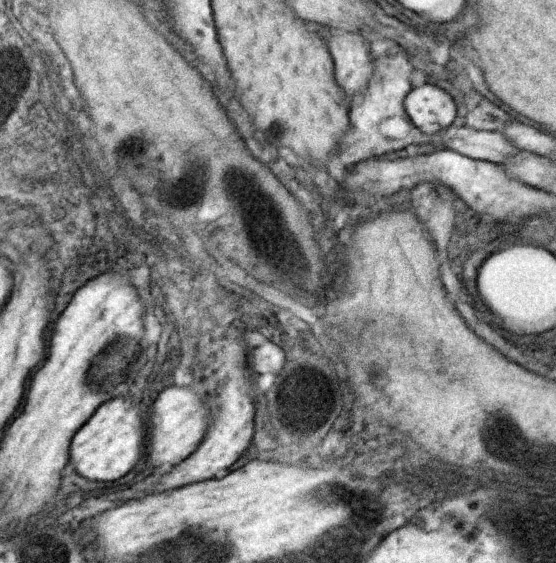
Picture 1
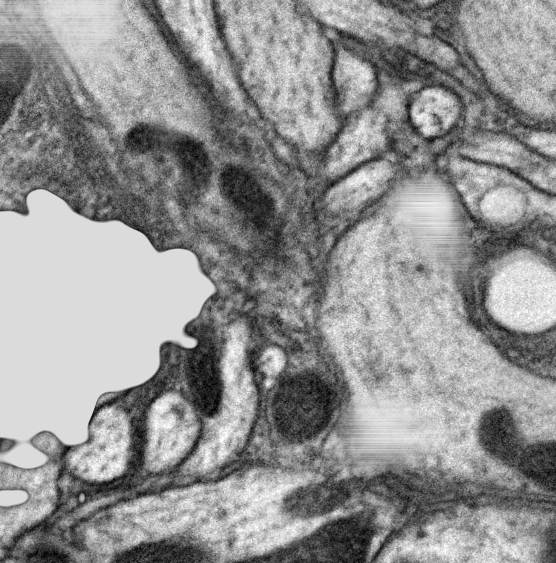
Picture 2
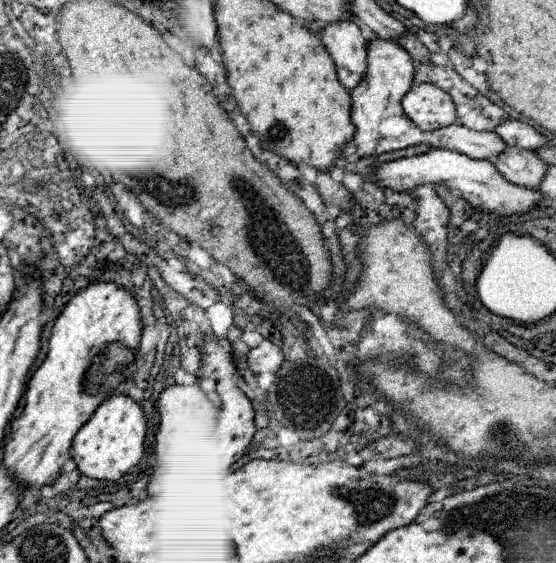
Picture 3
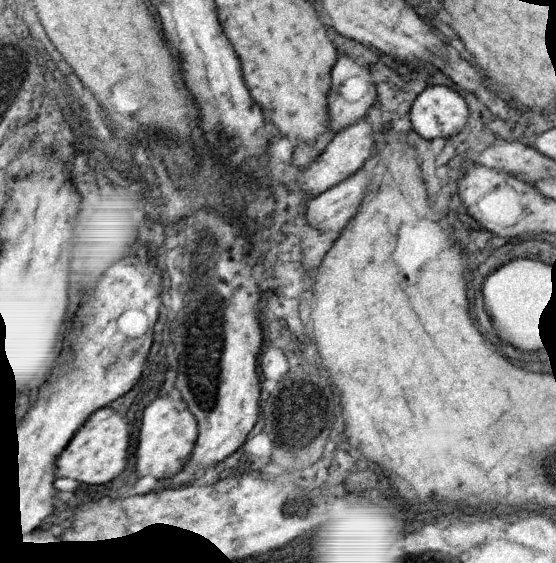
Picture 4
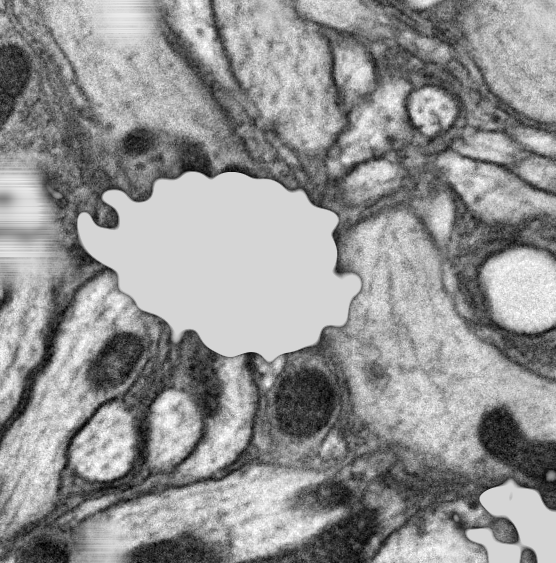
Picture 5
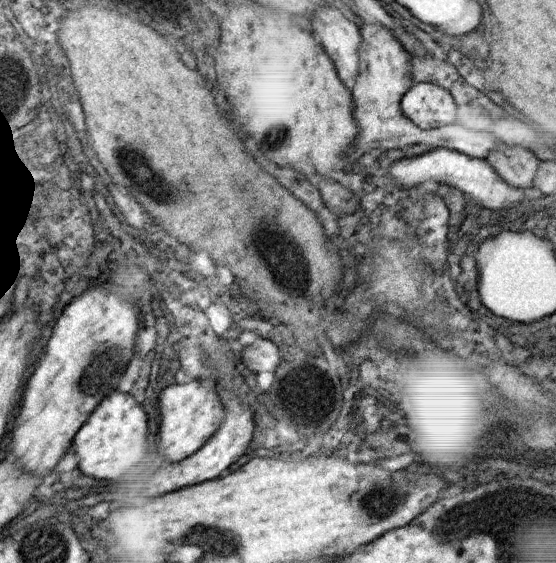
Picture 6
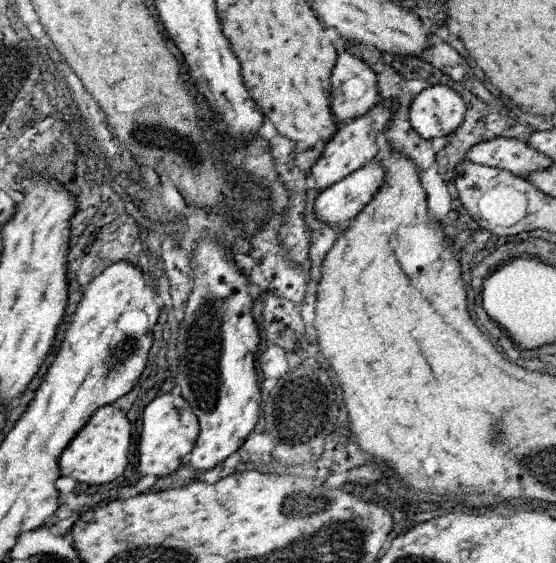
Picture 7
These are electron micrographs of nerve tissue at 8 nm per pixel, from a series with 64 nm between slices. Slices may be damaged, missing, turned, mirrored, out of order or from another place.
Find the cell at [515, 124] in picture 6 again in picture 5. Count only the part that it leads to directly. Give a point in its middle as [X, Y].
[546, 145]

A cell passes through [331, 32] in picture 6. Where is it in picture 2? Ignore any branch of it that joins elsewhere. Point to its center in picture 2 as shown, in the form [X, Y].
[356, 81]

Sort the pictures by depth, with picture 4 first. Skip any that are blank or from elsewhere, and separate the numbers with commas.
4, 7, 2, 5, 1, 3, 6

